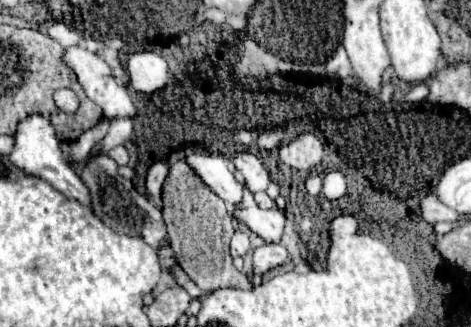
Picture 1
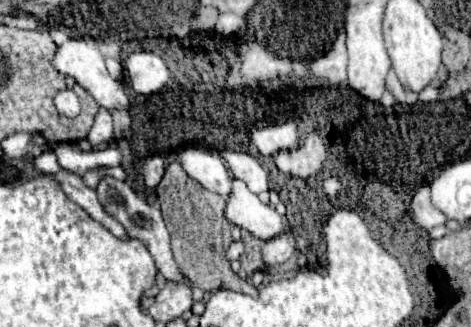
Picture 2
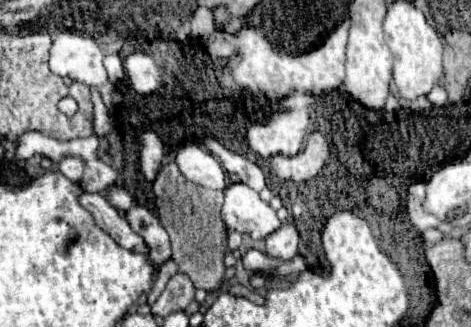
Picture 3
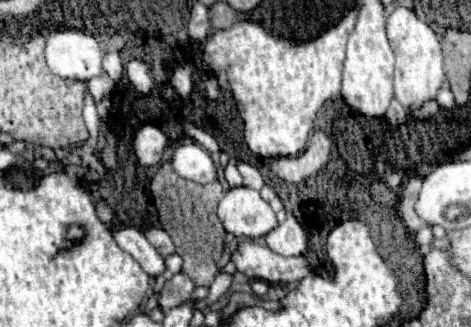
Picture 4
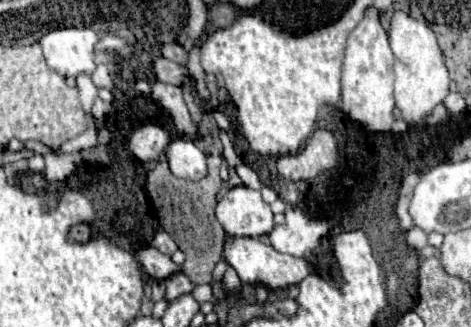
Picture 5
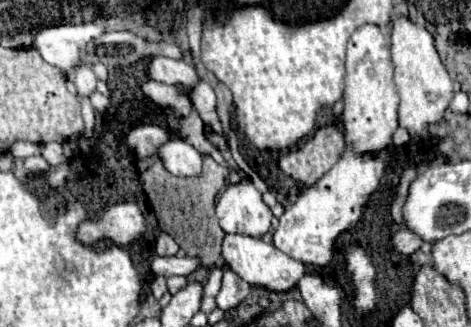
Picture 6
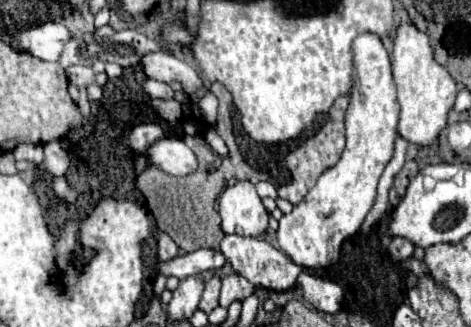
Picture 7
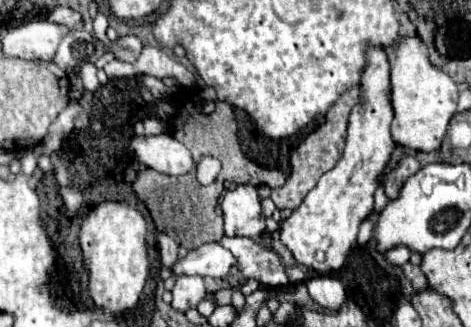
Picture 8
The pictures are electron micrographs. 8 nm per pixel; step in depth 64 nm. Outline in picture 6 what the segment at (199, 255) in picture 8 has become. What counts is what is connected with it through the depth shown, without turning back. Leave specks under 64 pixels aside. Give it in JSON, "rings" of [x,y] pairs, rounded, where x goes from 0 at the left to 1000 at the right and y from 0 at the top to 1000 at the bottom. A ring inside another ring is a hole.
{"rings":[[[327,777],[323,801],[318,801],[323,832],[335,838],[335,844],[348,844],[348,850],[361,850],[361,844],[395,844],[399,850],[425,813],[429,813],[429,795],[420,783],[416,789],[403,789],[403,783],[391,783],[391,789],[378,789],[378,783],[344,789],[344,783]]]}

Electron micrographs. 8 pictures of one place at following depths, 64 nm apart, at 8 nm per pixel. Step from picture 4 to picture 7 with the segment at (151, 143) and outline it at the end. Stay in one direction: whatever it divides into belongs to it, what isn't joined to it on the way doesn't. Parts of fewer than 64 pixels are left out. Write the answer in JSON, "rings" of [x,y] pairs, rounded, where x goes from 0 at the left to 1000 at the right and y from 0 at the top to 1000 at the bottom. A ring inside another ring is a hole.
{"rings":[[[310,373],[310,379],[293,379],[280,391],[272,434],[276,434],[280,459],[289,459],[297,471],[314,440],[323,440],[323,428],[335,428],[344,416],[348,416],[348,398],[335,379]]]}

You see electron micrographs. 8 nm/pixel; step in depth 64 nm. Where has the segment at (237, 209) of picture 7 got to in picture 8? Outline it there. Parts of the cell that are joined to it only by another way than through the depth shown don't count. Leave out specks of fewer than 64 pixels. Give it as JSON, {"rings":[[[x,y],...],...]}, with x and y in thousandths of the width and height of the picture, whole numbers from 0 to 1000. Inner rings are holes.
{"rings":[[[501,569],[471,606],[476,709],[480,722],[552,728],[565,703],[561,667],[552,661],[552,606],[539,569]]]}

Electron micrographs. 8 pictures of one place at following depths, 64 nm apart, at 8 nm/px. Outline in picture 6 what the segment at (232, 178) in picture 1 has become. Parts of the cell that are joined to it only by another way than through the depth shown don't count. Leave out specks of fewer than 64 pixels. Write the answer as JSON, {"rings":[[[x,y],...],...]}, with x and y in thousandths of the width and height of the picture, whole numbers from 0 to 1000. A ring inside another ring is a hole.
{"rings":[[[365,422],[344,440],[331,477],[344,489],[348,514],[369,538],[420,538],[429,520],[425,465],[386,422]]]}

